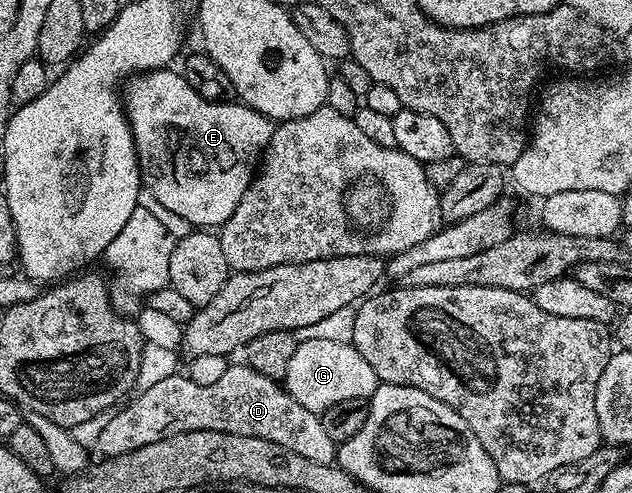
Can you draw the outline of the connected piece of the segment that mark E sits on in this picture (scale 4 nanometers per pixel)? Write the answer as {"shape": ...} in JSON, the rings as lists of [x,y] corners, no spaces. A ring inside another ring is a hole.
{"shape":[[[170,66],[135,74],[129,77],[125,88],[126,121],[134,135],[138,169],[142,171],[145,191],[154,195],[155,202],[164,211],[187,220],[190,226],[214,230],[225,224],[228,218],[232,218],[232,210],[240,206],[244,190],[248,190],[248,186],[254,181],[262,154],[274,133],[275,121],[241,102],[200,98],[200,94],[196,94],[196,90],[188,86],[181,71]]]}

